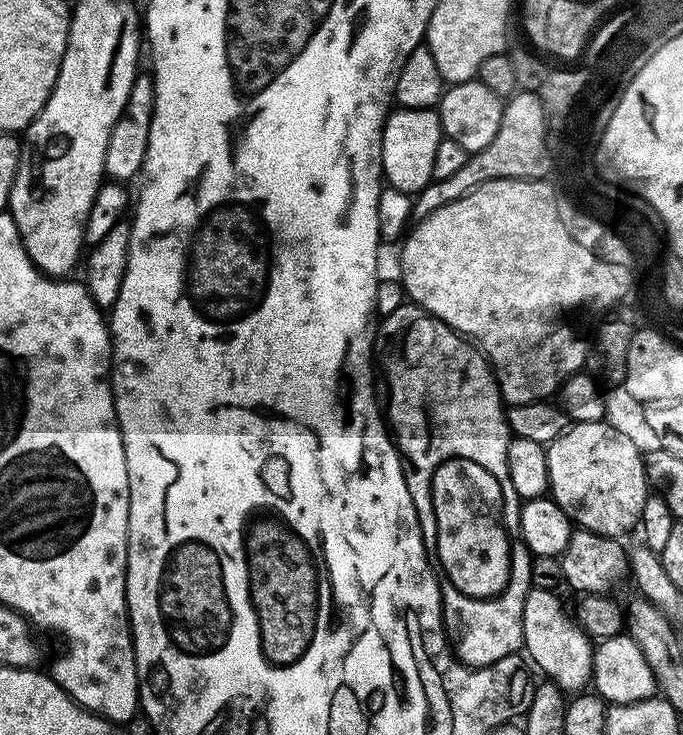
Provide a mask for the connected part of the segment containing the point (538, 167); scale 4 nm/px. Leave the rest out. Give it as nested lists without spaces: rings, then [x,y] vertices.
[[[520,90],[505,103],[502,122],[498,126],[498,134],[494,134],[494,142],[480,152],[471,153],[462,166],[451,178],[433,180],[422,191],[415,193],[412,202],[413,217],[429,216],[434,210],[442,210],[450,202],[473,192],[479,184],[491,180],[539,180],[547,177],[550,153],[546,143],[545,115],[540,104],[539,95],[532,90]]]

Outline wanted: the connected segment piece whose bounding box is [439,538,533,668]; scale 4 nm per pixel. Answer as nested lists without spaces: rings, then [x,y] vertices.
[[[516,538],[511,541],[512,569],[509,584],[502,593],[488,600],[468,597],[455,588],[446,575],[439,577],[440,602],[444,605],[444,631],[460,661],[469,668],[485,668],[507,656],[515,656],[524,647],[522,630],[522,610],[526,594],[533,588],[530,566],[533,555],[524,541]]]

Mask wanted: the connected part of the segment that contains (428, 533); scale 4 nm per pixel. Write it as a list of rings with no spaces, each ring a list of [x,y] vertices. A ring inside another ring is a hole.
[[[416,315],[420,316],[409,318],[404,333],[397,338],[388,356],[388,388],[392,391],[392,398],[386,406],[390,428],[405,463],[406,490],[410,490],[424,542],[429,546],[436,542],[431,480],[444,460],[454,458],[473,459],[498,480],[503,511],[512,512],[512,517],[507,517],[507,527],[519,529],[520,518],[516,513],[519,513],[522,501],[510,482],[510,429],[504,393],[500,388],[494,388],[494,381],[498,378],[490,378],[492,372],[486,372],[487,364],[482,364],[482,358],[468,350],[468,344],[462,346],[462,342],[454,342],[460,350],[448,350],[454,348],[450,342],[456,332],[446,322],[436,316]],[[452,370],[458,372],[448,378]],[[460,370],[464,370],[464,376],[460,376]]]

